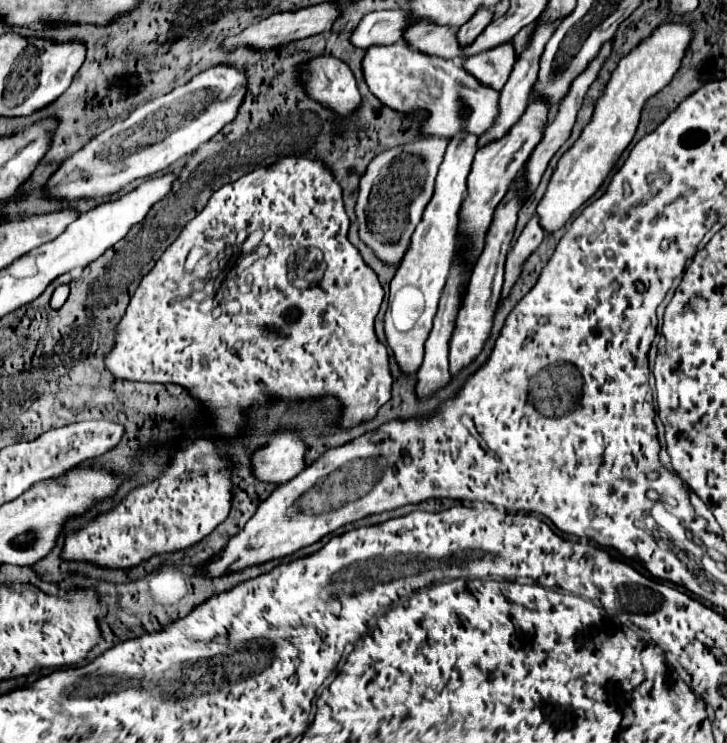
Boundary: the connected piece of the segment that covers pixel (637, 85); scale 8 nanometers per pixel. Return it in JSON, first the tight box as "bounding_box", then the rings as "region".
{"bounding_box":[538,23,692,233],"region":[[[662,23],[652,31],[648,39],[644,39],[636,49],[632,49],[616,67],[612,73],[604,95],[598,99],[592,121],[584,127],[580,139],[562,155],[558,161],[558,167],[554,169],[554,175],[550,179],[550,185],[546,189],[546,195],[538,203],[538,217],[540,225],[546,233],[552,233],[560,229],[570,215],[586,203],[598,187],[604,183],[608,173],[612,171],[614,163],[622,155],[622,151],[632,141],[640,111],[652,95],[656,95],[662,87],[666,87],[674,73],[680,67],[680,59],[684,57],[684,51],[692,39],[692,31],[684,23]]]}

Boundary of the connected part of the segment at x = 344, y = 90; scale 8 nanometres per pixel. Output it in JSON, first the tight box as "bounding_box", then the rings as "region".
{"bounding_box":[302,57,360,115],"region":[[[316,57],[302,69],[306,91],[312,99],[348,115],[360,105],[360,93],[350,67],[334,57]]]}

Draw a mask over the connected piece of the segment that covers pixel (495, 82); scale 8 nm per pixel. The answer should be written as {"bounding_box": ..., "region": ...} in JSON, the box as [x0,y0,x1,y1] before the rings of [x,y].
{"bounding_box":[462,43,516,89],"region":[[[502,43],[502,47],[492,47],[490,51],[482,51],[470,59],[464,59],[462,67],[480,83],[492,89],[502,89],[512,71],[514,61],[516,55],[512,43]]]}

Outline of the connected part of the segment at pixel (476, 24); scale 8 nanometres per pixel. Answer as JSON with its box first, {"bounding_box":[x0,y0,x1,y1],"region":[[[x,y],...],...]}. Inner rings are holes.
{"bounding_box":[456,7,492,47],"region":[[[480,7],[480,9],[478,9],[478,15],[474,15],[474,19],[470,19],[468,23],[464,23],[464,25],[456,31],[456,39],[462,43],[462,47],[470,45],[470,43],[482,33],[482,29],[484,29],[490,21],[492,21],[492,11]]]}

